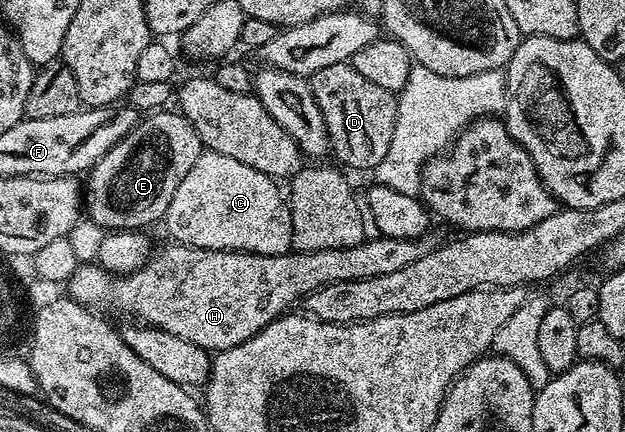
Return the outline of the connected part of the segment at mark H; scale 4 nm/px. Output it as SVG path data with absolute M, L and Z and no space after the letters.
M380 235L366 239L355 247L328 249L327 251L311 251L298 253L290 251L274 257L244 252L225 252L223 250L197 249L169 243L166 249L152 254L141 268L131 272L114 275L97 263L81 263L67 282L68 296L78 301L85 308L94 311L109 309L113 313L126 313L129 319L136 319L143 325L154 325L156 329L167 331L179 339L187 339L187 343L195 343L210 351L230 349L247 339L251 339L263 327L271 324L276 317L282 316L294 308L293 305L306 295L314 293L319 287L330 285L336 281L354 281L355 279L371 279L375 275L391 275L391 271L415 263L415 259L423 259L431 250L436 249L439 241L433 235L416 237L415 239L391 239Z

